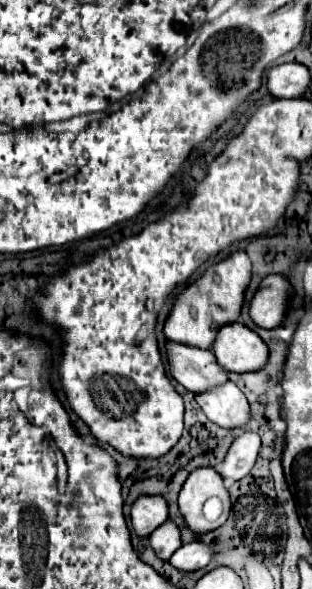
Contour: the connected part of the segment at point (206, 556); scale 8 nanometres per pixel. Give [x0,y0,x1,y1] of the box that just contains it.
[169,539,213,571]

